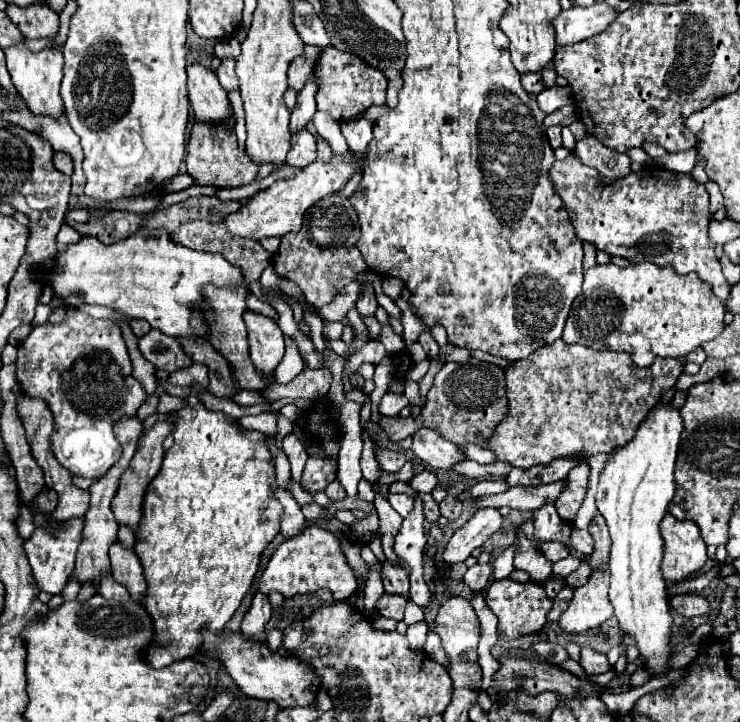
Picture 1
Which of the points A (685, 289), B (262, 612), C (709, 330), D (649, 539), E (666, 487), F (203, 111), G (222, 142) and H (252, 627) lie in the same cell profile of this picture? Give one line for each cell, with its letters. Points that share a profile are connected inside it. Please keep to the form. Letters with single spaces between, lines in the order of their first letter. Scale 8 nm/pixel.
A C
B H
D E
F
G

